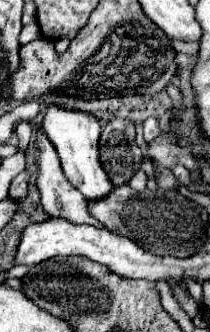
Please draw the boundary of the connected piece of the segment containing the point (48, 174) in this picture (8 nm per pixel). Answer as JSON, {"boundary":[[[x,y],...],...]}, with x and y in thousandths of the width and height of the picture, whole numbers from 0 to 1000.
{"boundary":[[[200,386],[171,392],[171,506],[181,506],[171,560],[190,578],[190,608],[200,608],[200,627],[219,627],[219,639],[238,639],[238,651],[324,657],[352,675],[429,675],[429,681],[486,687],[486,669],[467,669],[467,663],[448,663],[448,651],[429,651],[400,590],[314,542],[286,482],[276,482],[276,464]]]}

